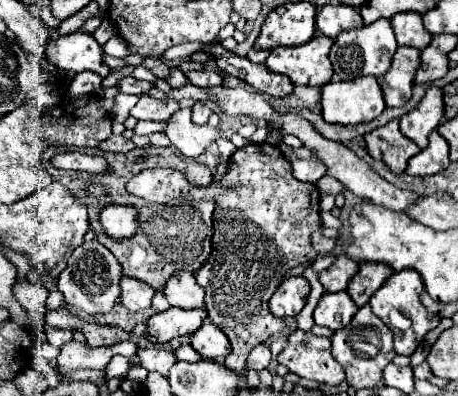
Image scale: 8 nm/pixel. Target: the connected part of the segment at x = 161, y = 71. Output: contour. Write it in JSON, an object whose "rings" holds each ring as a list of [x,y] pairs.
{"rings":[[[147,57],[147,59],[143,59],[143,63],[141,65],[145,65],[147,69],[151,69],[157,77],[161,77],[161,79],[165,79],[167,77],[167,73],[169,73],[169,67],[161,61],[161,59],[153,59],[153,57]]]}

